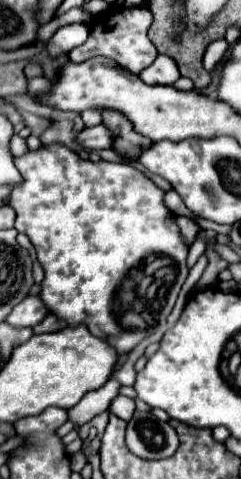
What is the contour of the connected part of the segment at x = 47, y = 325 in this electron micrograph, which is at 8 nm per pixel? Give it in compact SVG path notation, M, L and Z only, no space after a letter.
M47 314L45 320L39 322L39 324L33 328L33 332L35 332L35 334L43 334L43 332L59 332L59 330L63 330L65 326L67 326L67 324L65 324L63 320L55 318L53 314Z

